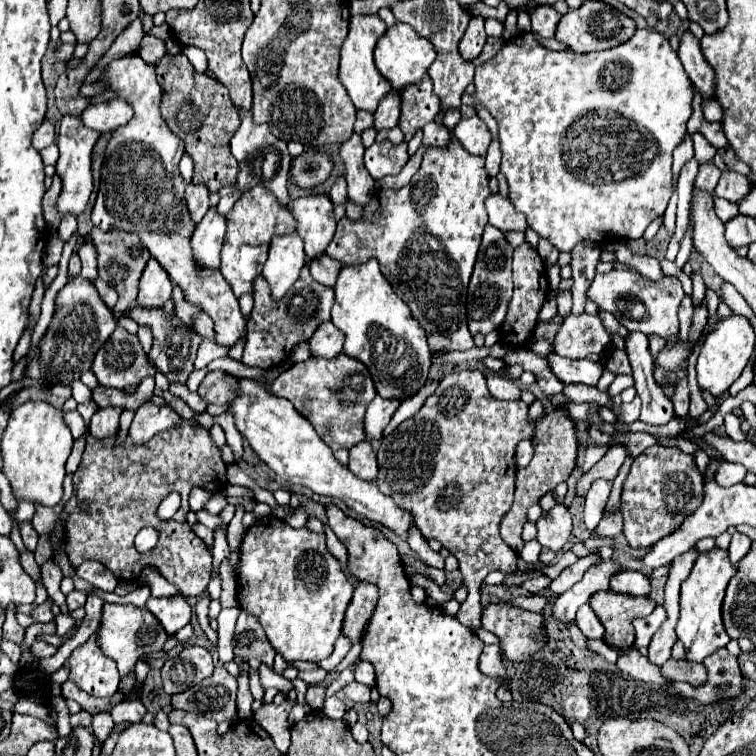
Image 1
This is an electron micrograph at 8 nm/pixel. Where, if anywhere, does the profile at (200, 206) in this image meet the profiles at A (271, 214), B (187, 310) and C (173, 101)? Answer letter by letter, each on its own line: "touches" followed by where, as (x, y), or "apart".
A: apart
B: apart
C: touches (202, 185)

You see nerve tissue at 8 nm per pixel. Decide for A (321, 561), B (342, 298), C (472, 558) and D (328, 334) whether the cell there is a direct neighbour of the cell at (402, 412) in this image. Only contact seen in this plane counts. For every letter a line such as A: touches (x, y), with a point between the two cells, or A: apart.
A: apart
B: touches (415, 393)
C: touches (415, 413)
D: apart

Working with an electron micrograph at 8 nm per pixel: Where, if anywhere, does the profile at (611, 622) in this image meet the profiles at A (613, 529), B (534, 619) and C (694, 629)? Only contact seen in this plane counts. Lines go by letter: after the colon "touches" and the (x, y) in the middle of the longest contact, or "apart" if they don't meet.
A: apart
B: apart
C: apart

